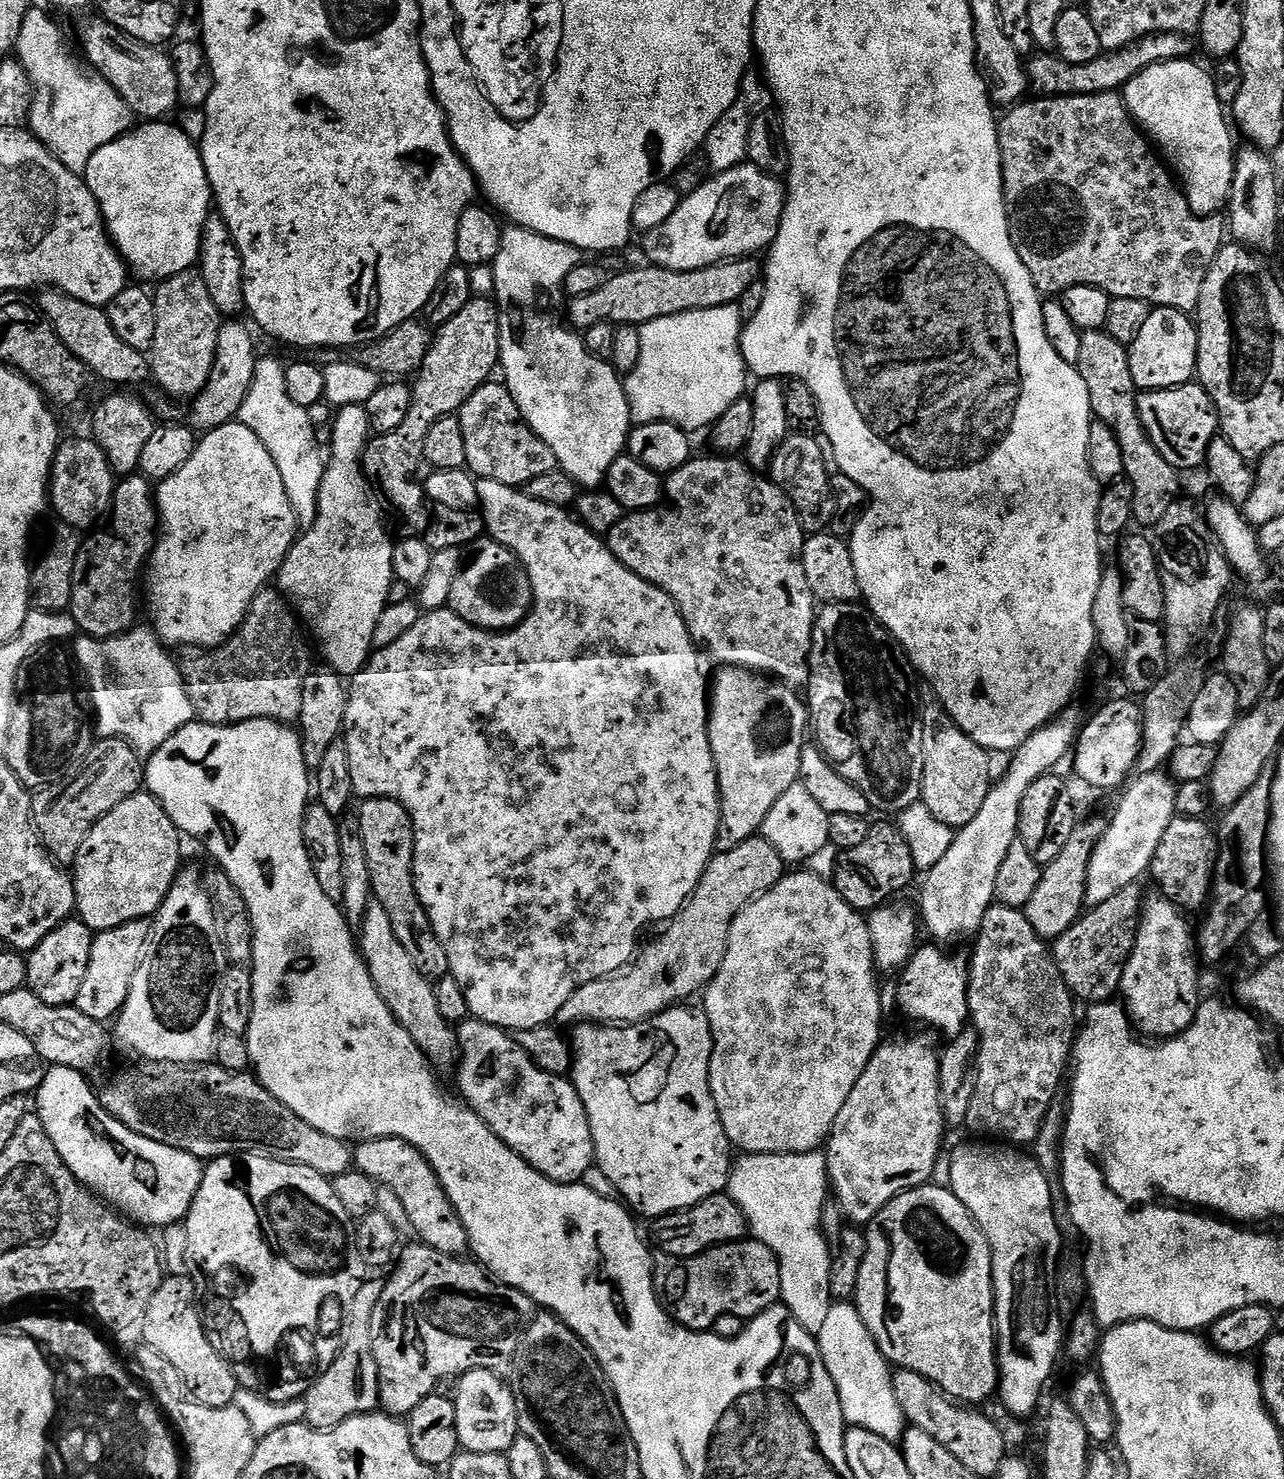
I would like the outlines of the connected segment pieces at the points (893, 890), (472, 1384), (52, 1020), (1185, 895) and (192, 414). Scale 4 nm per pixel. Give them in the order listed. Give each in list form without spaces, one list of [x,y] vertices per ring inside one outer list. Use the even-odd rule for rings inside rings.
[[[888,818],[870,823],[870,834],[858,846],[851,850],[840,852],[836,857],[836,872],[830,878],[836,885],[838,894],[855,912],[871,914],[877,908],[884,907],[899,894],[903,888],[912,884],[912,879],[918,876],[910,845],[906,842],[899,823],[892,824]]]
[[[475,1368],[459,1377],[454,1393],[458,1414],[458,1442],[466,1452],[478,1454],[507,1453],[520,1431],[516,1396],[511,1387],[488,1368]]]
[[[27,990],[14,994],[2,994],[4,998],[4,1024],[18,1034],[30,1038],[34,1050],[38,1050],[45,1065],[57,1068],[73,1068],[79,1072],[91,1073],[91,1068],[100,1060],[104,1052],[104,1032],[99,1023],[86,1014],[82,1014],[75,1006],[52,1008],[42,998],[38,998]]]
[[[1176,816],[1154,851],[1150,869],[1150,877],[1159,893],[1188,914],[1199,913],[1207,905],[1212,890],[1212,867],[1216,864],[1218,845],[1213,825],[1204,823],[1208,822]]]
[[[232,318],[220,325],[216,357],[214,366],[210,370],[208,384],[191,401],[192,409],[186,417],[187,423],[197,433],[212,432],[216,428],[233,423],[242,408],[242,402],[250,393],[250,386],[255,378],[258,353],[256,354],[256,340],[252,337],[253,329],[251,327],[248,329],[246,325],[239,324],[240,322],[239,319]]]

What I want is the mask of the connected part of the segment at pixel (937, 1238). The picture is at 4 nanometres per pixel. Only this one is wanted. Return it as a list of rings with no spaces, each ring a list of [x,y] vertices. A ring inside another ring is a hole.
[[[934,1183],[923,1184],[921,1188],[911,1188],[908,1192],[894,1197],[874,1219],[867,1225],[866,1258],[862,1262],[862,1270],[858,1270],[858,1286],[854,1303],[862,1314],[862,1322],[866,1322],[866,1330],[876,1340],[876,1345],[888,1359],[889,1365],[897,1369],[905,1368],[911,1372],[922,1374],[930,1383],[935,1384],[945,1396],[965,1405],[980,1406],[983,1400],[995,1397],[1000,1383],[1000,1362],[998,1359],[998,1341],[996,1339],[996,1291],[992,1285],[992,1251],[977,1226],[976,1220],[962,1206],[962,1202],[952,1192],[951,1187],[939,1188]]]

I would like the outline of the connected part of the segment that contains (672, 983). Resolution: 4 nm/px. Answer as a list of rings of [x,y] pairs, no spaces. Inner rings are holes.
[[[753,838],[733,848],[717,851],[706,866],[692,897],[681,906],[676,916],[667,921],[663,929],[665,932],[645,952],[643,949],[627,968],[619,968],[614,974],[606,974],[606,978],[594,978],[594,982],[586,982],[582,990],[574,990],[574,994],[570,994],[570,998],[566,1001],[566,1006],[558,1010],[555,1023],[560,1026],[637,1024],[664,1012],[667,1008],[677,1007],[681,1002],[691,1001],[688,1000],[691,996],[699,997],[707,989],[708,983],[718,974],[722,966],[722,958],[726,958],[728,935],[734,918],[747,904],[757,900],[762,893],[774,887],[785,874],[786,861],[775,846],[763,838]]]

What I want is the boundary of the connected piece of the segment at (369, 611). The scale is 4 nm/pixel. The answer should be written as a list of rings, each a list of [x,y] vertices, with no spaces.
[[[362,410],[337,411],[331,422],[330,432],[332,432],[332,457],[330,457],[330,455],[327,457],[324,477],[321,480],[321,486],[318,490],[316,521],[311,529],[305,531],[303,535],[297,539],[296,543],[293,544],[292,549],[288,552],[287,558],[282,562],[282,566],[278,573],[278,581],[280,580],[278,588],[286,597],[289,605],[294,609],[297,617],[299,617],[299,619],[306,625],[306,628],[306,623],[308,623],[309,629],[307,628],[307,631],[309,633],[312,631],[313,634],[316,635],[316,640],[320,643],[320,652],[324,655],[323,663],[331,668],[333,672],[338,672],[345,678],[351,678],[355,676],[356,673],[361,672],[361,670],[364,669],[365,664],[368,663],[369,655],[373,651],[372,639],[374,638],[374,626],[378,626],[378,617],[382,614],[382,610],[389,605],[388,595],[390,594],[390,586],[394,579],[392,575],[392,545],[394,540],[393,537],[388,537],[388,532],[384,529],[386,520],[382,515],[381,509],[379,512],[379,510],[372,505],[373,493],[370,491],[368,479],[364,476],[364,470],[362,467],[364,446],[370,439],[370,429],[366,414]]]

